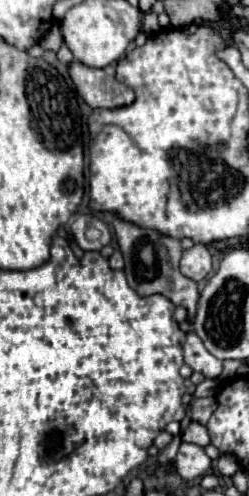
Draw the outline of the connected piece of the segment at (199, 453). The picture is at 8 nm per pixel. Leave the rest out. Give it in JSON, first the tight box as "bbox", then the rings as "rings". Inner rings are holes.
{"bbox":[175,442,211,480],"rings":[[[183,442],[179,446],[177,458],[175,458],[175,468],[181,478],[193,480],[211,470],[211,458],[205,454],[205,450],[201,446]]]}

